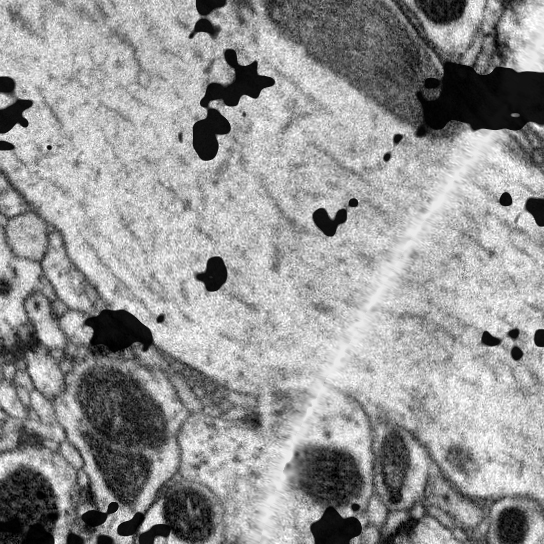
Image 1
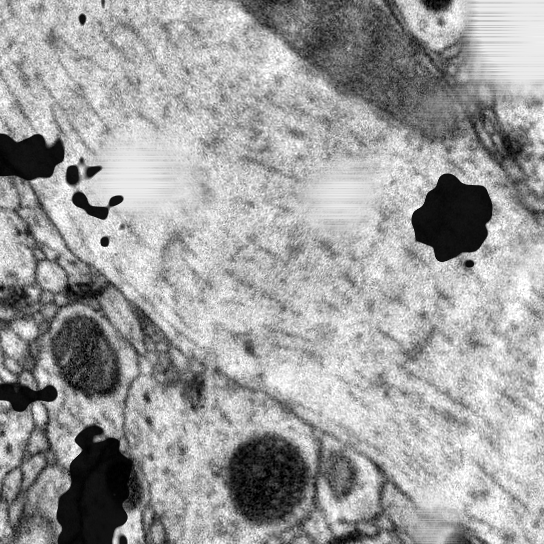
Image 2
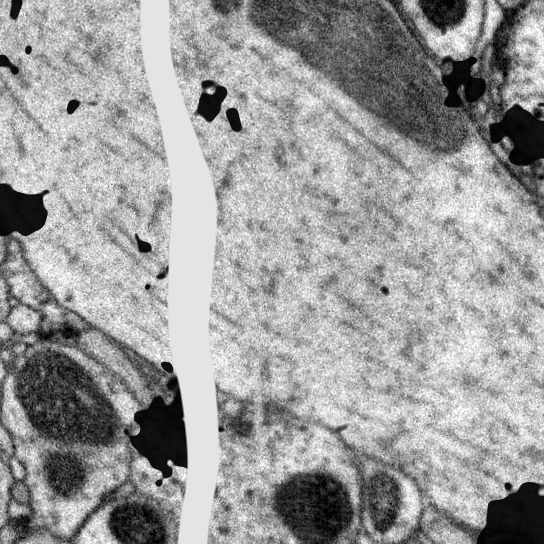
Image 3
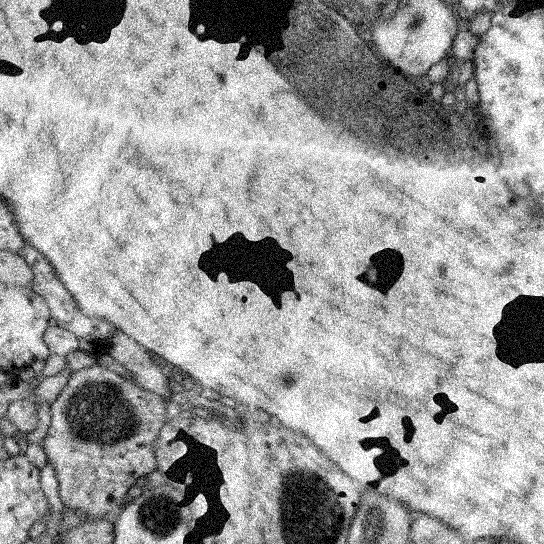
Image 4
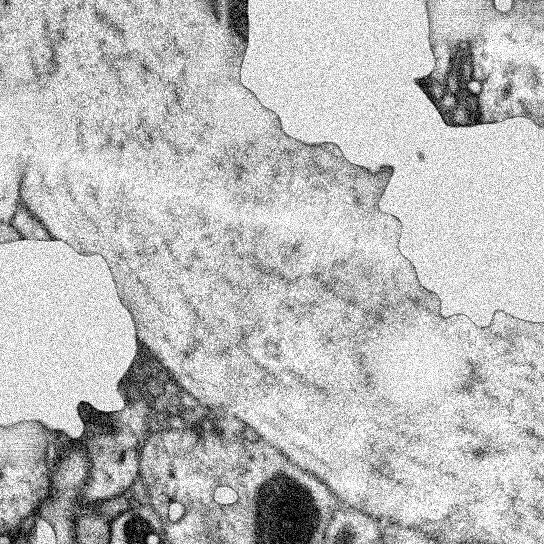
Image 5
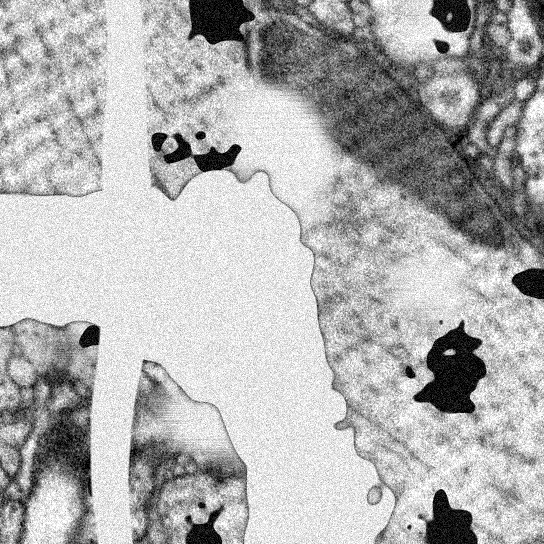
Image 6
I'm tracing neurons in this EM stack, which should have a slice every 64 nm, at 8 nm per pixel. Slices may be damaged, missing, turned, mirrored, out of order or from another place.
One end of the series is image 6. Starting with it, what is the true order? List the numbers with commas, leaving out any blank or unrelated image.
6, 5, 4, 2, 3, 1

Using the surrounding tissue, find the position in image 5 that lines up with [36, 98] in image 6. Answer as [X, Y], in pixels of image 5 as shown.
[51, 46]

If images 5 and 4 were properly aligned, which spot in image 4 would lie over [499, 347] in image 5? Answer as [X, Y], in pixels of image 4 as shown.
[486, 324]

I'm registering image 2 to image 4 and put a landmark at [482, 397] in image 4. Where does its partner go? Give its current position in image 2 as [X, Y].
[451, 380]

